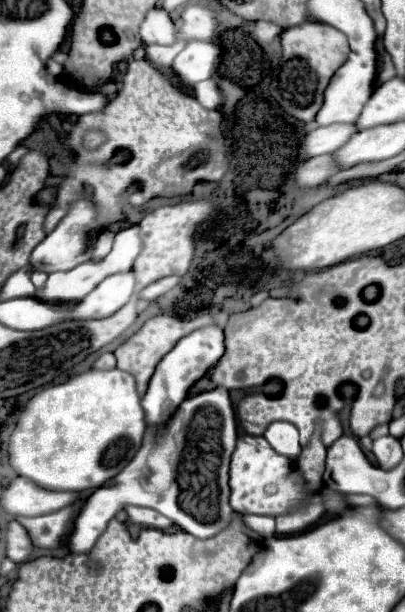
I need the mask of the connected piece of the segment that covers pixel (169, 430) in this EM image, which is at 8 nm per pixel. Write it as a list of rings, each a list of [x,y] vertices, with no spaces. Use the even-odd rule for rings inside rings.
[[[218,387],[184,399],[176,411],[176,443],[174,417],[166,425],[164,435],[158,435],[158,431],[146,431],[140,451],[134,455],[128,467],[116,475],[114,487],[106,485],[96,489],[82,505],[66,539],[68,551],[88,553],[106,529],[108,521],[126,505],[156,509],[198,539],[218,535],[230,525],[234,515],[228,503],[228,465],[236,447],[236,437],[236,415],[226,389]],[[170,435],[172,443],[168,441]]]

